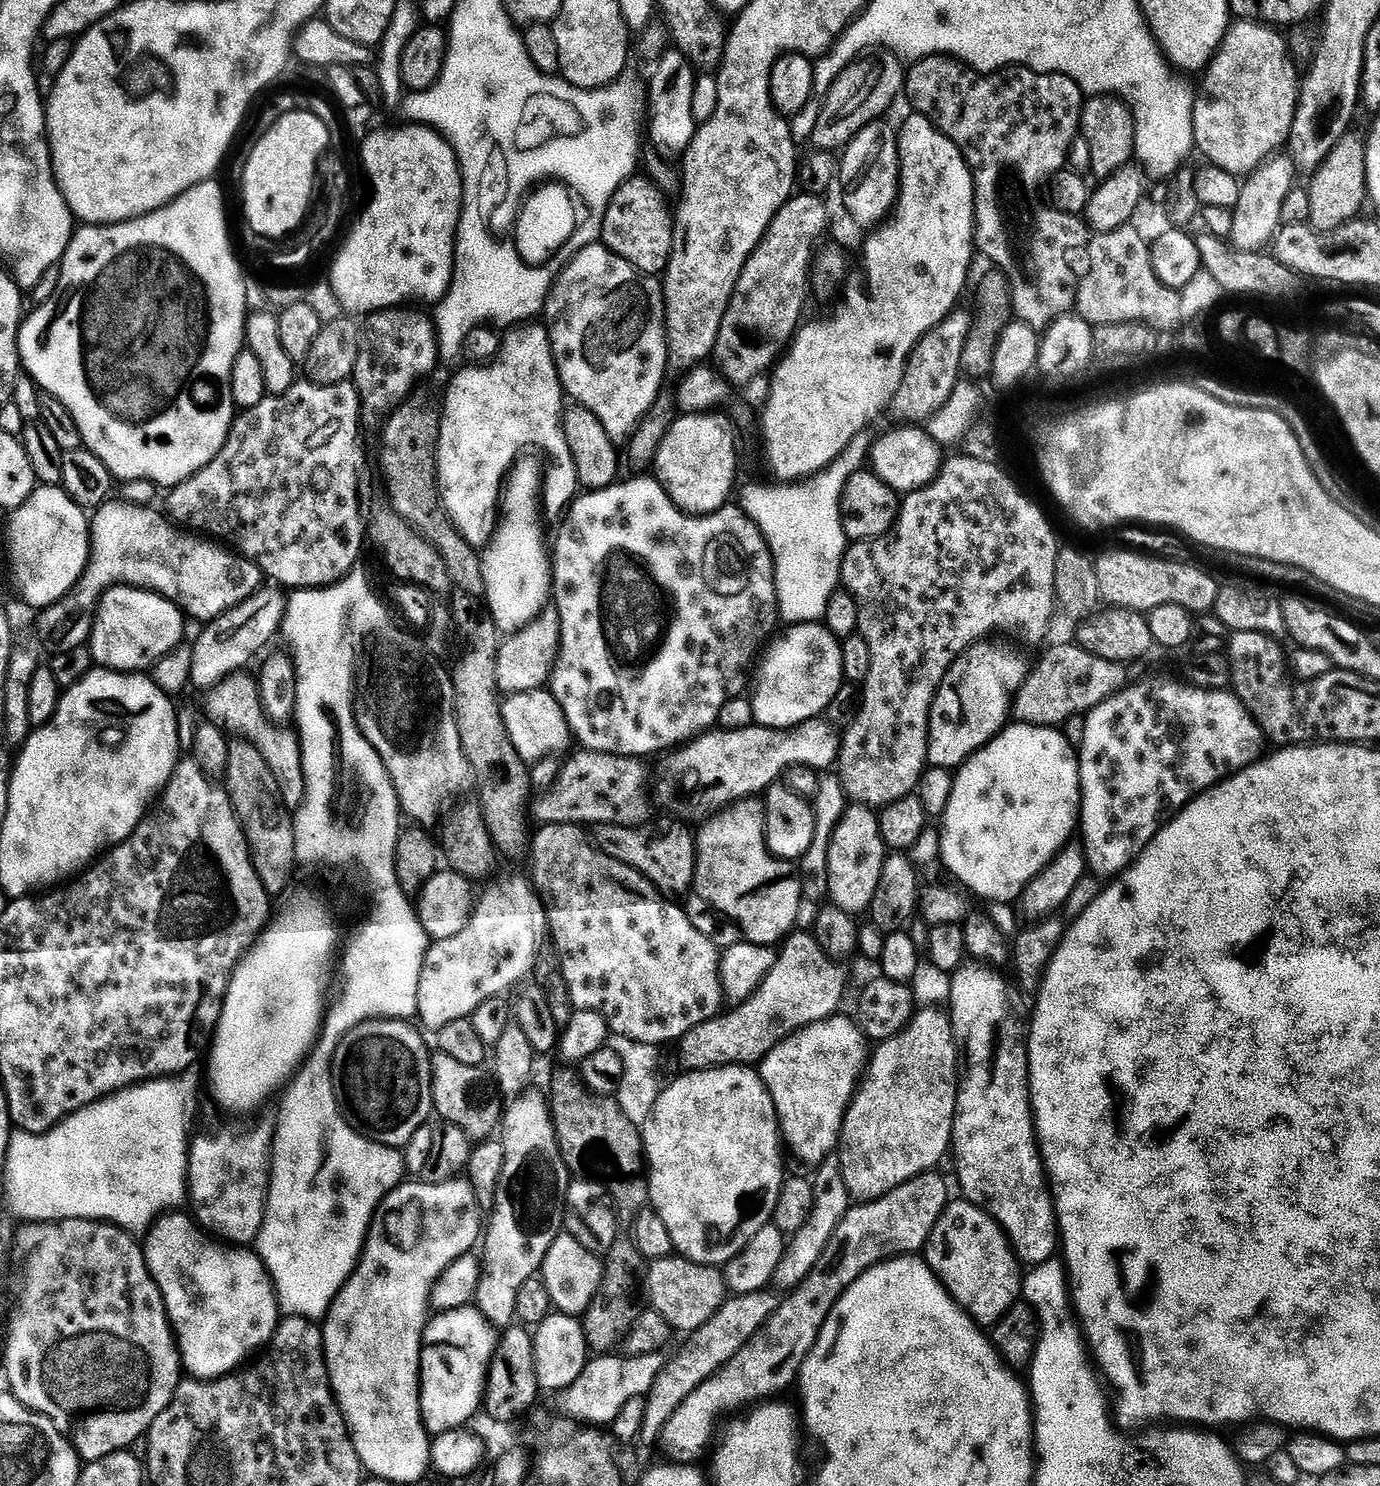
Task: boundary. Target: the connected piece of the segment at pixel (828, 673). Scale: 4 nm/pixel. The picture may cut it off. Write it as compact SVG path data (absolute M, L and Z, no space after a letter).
M817 622L794 624L785 629L767 645L764 661L760 664L760 681L756 684L756 693L750 696L754 721L761 728L787 730L823 717L838 690L846 684L841 641L829 628Z

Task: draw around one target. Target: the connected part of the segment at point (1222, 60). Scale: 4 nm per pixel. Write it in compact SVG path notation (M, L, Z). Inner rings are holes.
M1240 20L1233 23L1224 36L1220 51L1212 58L1203 73L1204 85L1192 104L1192 121L1196 148L1205 156L1207 163L1221 168L1237 178L1247 177L1273 155L1272 147L1281 143L1282 132L1276 129L1276 112L1284 112L1284 124L1292 125L1296 117L1296 105L1300 99L1301 73L1296 73L1296 64L1288 53L1288 44L1279 36L1275 27Z

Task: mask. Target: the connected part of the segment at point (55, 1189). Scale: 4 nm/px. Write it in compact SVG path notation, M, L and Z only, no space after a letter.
M153 1078L145 1080L114 1096L106 1096L96 1104L86 1106L82 1110L64 1117L56 1127L49 1132L34 1133L23 1130L13 1131L9 1139L8 1156L2 1167L4 1173L4 1200L8 1208L17 1216L20 1222L55 1222L58 1220L103 1220L115 1224L126 1232L133 1234L147 1233L157 1218L167 1210L172 1210L175 1204L185 1203L188 1194L188 1153L190 1133L188 1134L188 1104L184 1101L184 1088L176 1078Z

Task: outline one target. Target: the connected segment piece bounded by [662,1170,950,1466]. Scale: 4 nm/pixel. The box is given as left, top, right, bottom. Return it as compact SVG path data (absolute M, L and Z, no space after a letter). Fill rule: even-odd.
M936 1170L923 1172L913 1180L907 1180L902 1186L890 1190L889 1194L898 1194L896 1198L883 1196L874 1200L874 1206L868 1205L867 1202L860 1202L849 1208L848 1213L844 1216L846 1222L838 1222L838 1230L834 1230L834 1242L828 1243L830 1252L836 1260L836 1278L834 1280L842 1280L842 1282L822 1282L822 1264L816 1264L814 1270L810 1270L810 1274L804 1277L804 1281L785 1295L788 1297L777 1306L776 1313L772 1312L769 1315L767 1322L758 1330L758 1334L754 1334L754 1338L750 1338L750 1342L746 1342L746 1346L742 1346L742 1350L738 1350L738 1354L734 1354L734 1358L730 1358L730 1362L721 1366L710 1379L699 1384L681 1402L678 1410L674 1410L670 1422L666 1422L664 1427L662 1448L668 1451L668 1456L672 1459L669 1461L680 1466L688 1466L699 1461L696 1459L707 1450L708 1443L711 1442L712 1435L716 1432L716 1419L719 1418L720 1412L732 1412L735 1408L742 1407L743 1404L753 1403L752 1405L755 1405L757 1402L767 1401L769 1398L775 1397L772 1396L775 1392L780 1392L783 1388L790 1387L791 1384L793 1387L797 1383L800 1366L807 1361L810 1350L814 1346L830 1310L834 1310L834 1306L840 1301L841 1294L854 1282L858 1282L861 1274L883 1261L925 1251L938 1218L950 1203L948 1184L938 1173L939 1171Z

